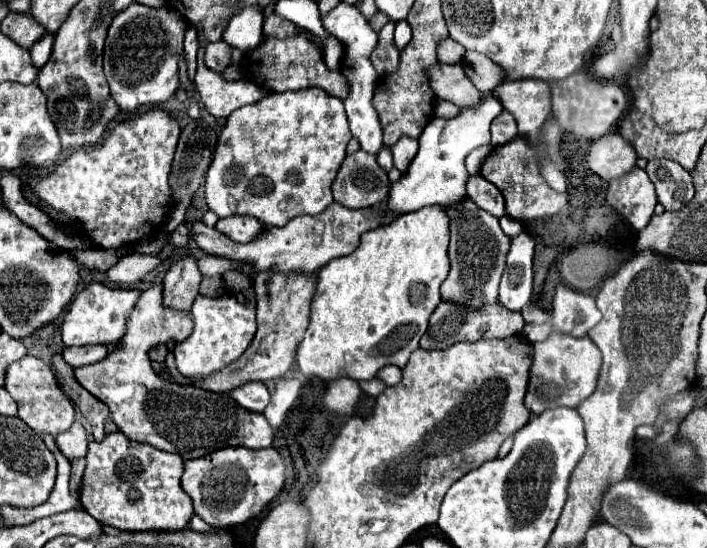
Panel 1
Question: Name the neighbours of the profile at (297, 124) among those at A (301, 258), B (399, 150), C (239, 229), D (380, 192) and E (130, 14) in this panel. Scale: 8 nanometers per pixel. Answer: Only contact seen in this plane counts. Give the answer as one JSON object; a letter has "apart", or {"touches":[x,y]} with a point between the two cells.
{"A":{"touches":[300,215]},"B":"apart","C":{"touches":[244,214]},"D":{"touches":[335,178]},"E":"apart"}

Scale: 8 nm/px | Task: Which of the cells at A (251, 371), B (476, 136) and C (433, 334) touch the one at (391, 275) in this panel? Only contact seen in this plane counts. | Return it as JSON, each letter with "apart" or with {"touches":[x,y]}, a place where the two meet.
{"A":{"touches":[308,316]},"B":{"touches":[423,207]},"C":{"touches":[428,323]}}

